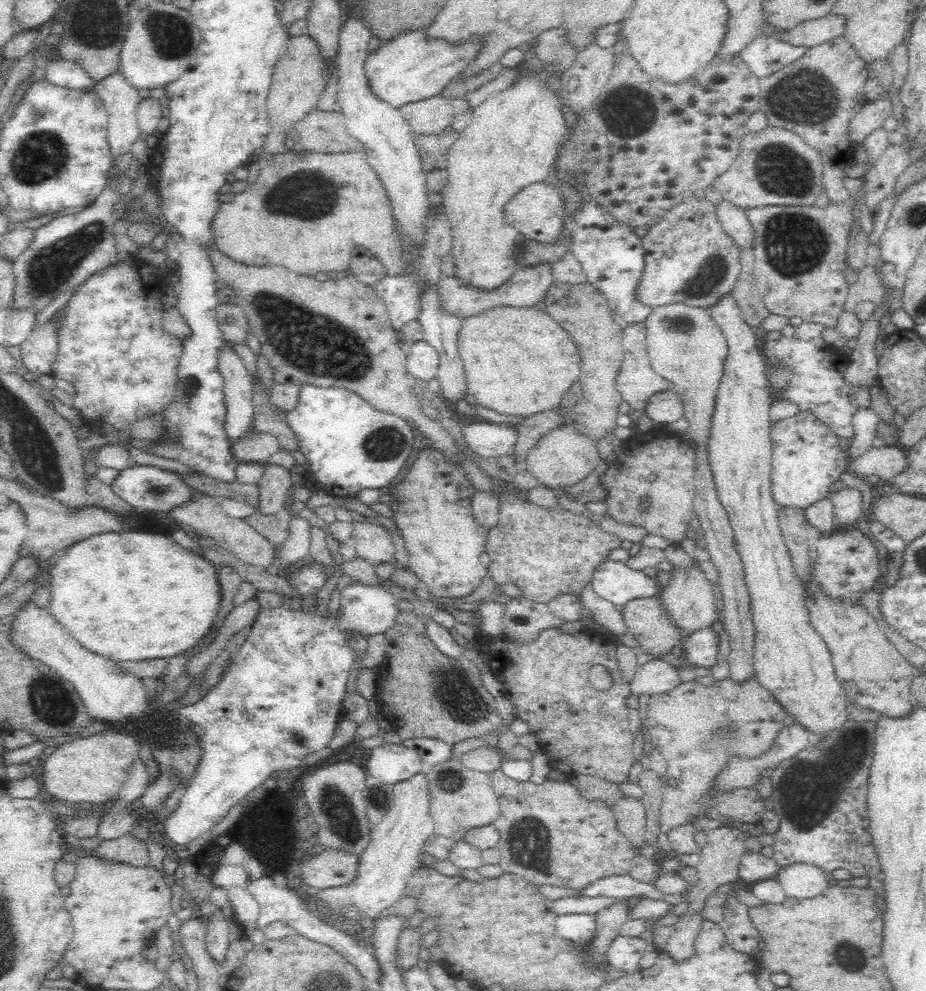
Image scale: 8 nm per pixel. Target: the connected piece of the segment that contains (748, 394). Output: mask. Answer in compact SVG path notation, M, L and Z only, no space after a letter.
M730 293L722 296L716 304L708 306L707 310L710 317L712 317L712 320L720 327L720 331L722 331L724 337L726 337L728 352L726 354L725 364L723 365L722 381L718 384L718 390L716 390L716 396L714 398L714 412L712 412L712 416L710 416L710 436L708 436L708 444L706 444L706 454L708 461L710 461L710 471L712 471L714 490L716 491L716 495L718 495L720 506L724 507L724 511L726 511L726 515L728 515L730 527L732 527L734 547L736 547L736 551L738 551L739 560L743 567L745 584L749 593L751 607L750 615L752 615L753 626L755 627L754 650L752 652L754 676L758 679L760 686L766 688L773 698L783 707L783 711L786 712L787 715L793 717L794 723L802 725L802 727L806 728L806 731L810 731L810 734L812 735L818 734L818 740L822 740L824 734L828 734L830 730L836 730L836 728L844 726L844 722L848 720L848 712L846 712L846 710L848 710L847 706L850 701L848 695L846 695L846 690L842 688L842 684L838 682L837 676L834 674L835 668L832 664L832 655L826 642L824 642L822 636L818 635L818 632L810 623L809 612L803 598L804 584L802 584L802 580L798 579L798 573L796 573L796 569L794 569L794 562L790 557L789 548L786 546L779 525L777 506L771 491L773 444L770 436L770 425L772 422L769 419L770 415L768 412L772 405L770 402L770 388L768 387L769 380L767 379L768 360L765 358L764 354L761 353L758 331L750 328L750 326L744 322L744 319L742 319L742 311L737 305L735 298Z

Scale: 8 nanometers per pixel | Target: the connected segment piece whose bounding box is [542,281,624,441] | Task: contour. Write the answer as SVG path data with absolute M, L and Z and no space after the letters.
M588 281L578 284L560 283L552 285L542 300L545 305L546 314L550 314L562 329L568 332L570 339L580 350L582 358L582 374L580 374L580 384L582 384L582 400L578 402L574 410L578 410L578 418L564 418L565 429L572 426L572 430L582 432L590 436L594 441L606 438L606 434L613 434L617 427L616 421L618 407L622 402L622 396L616 392L614 382L620 372L620 364L624 360L624 350L622 350L622 330L614 317L608 304L608 299L596 287Z

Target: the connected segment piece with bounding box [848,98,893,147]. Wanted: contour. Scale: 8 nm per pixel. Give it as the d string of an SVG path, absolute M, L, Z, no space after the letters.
M889 99L867 102L850 122L848 136L852 140L852 147L861 145L864 138L880 127L892 112L893 104Z

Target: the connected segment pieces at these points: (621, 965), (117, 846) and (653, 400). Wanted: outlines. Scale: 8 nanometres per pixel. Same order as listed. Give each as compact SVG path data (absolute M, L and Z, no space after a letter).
M618 935L607 950L606 960L621 972L636 972L640 970L639 962L648 949L647 945L641 937Z
M132 835L100 842L93 854L106 861L135 867L147 867L150 864L146 842Z
M673 389L653 394L644 410L656 427L669 427L671 423L683 417L683 402Z

